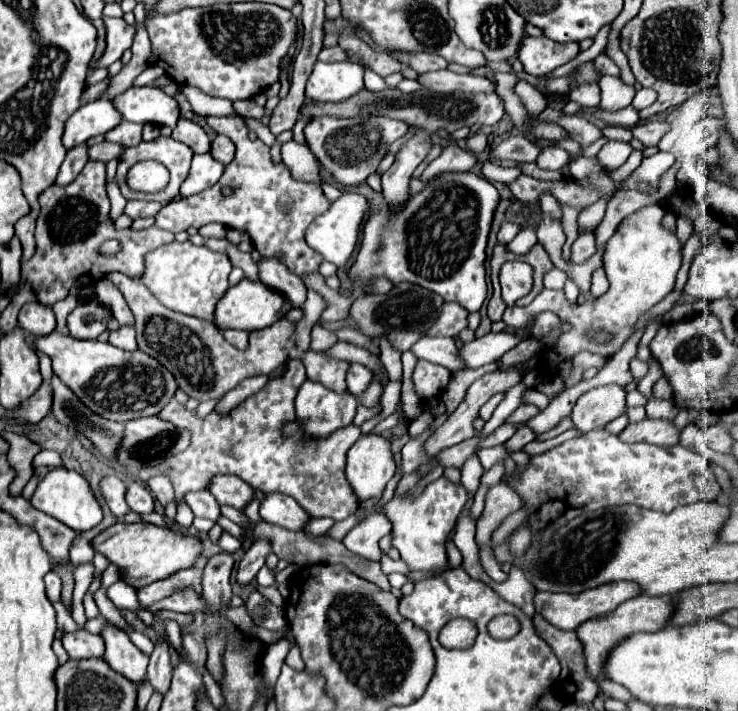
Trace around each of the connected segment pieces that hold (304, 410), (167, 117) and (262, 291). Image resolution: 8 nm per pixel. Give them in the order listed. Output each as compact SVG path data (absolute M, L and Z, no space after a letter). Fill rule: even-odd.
M306 380L300 388L298 388L298 396L296 396L296 422L300 422L300 436L302 438L328 438L332 432L352 424L354 416L356 416L356 396L352 396L350 392L338 394L326 386L322 386L320 382L312 382Z
M154 86L128 88L114 98L114 104L124 120L134 124L158 124L174 128L180 120L178 102Z
M244 278L222 296L222 300L218 302L214 320L222 330L236 328L236 330L254 332L254 330L262 330L262 328L278 322L280 318L284 318L288 308L292 308L292 304L288 304L288 300L284 300L284 296L280 296L280 292L272 292L272 288L268 288L260 280Z

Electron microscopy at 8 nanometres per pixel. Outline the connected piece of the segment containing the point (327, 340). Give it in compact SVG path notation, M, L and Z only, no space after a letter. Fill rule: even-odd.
M318 322L312 328L309 349L314 351L324 351L332 347L337 340L334 332L326 330L321 326L321 322Z

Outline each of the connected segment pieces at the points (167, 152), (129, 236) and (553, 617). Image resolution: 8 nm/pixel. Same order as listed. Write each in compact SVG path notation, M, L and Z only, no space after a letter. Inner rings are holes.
M158 136L156 140L140 142L138 146L128 148L124 152L124 156L120 156L118 174L116 174L122 196L126 200L158 200L158 202L166 204L170 198L174 198L178 194L180 184L188 176L190 160L192 160L192 150L190 148L186 148L182 142L178 142L174 138L164 138L164 136ZM140 160L156 160L156 162L164 164L168 168L168 172L170 172L168 186L162 188L160 192L152 192L152 194L134 192L132 188L128 188L126 174Z
M86 162L78 178L68 186L52 186L40 194L40 216L36 222L36 252L30 260L22 262L20 284L8 288L6 296L12 298L22 284L30 284L36 300L44 306L52 306L58 300L64 300L70 288L86 288L96 284L108 272L124 272L128 278L144 274L144 256L146 252L174 242L174 234L157 228L155 225L145 230L124 228L118 230L110 220L110 202L104 190L106 182L106 164ZM116 238L122 242L122 250L116 256L102 256L98 252L104 240Z
M620 580L616 584L602 584L600 588L592 588L588 592L580 592L580 594L572 594L572 596L564 596L564 594L552 594L552 592L536 592L534 596L534 604L536 610L550 622L556 624L558 628L564 630L576 630L580 624L584 624L586 620L604 616L608 612L612 612L614 608L618 608L622 602L636 598L640 594L640 588L636 588L636 584Z

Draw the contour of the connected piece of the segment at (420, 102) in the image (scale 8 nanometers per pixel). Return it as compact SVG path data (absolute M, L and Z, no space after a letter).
M364 88L364 92L356 92L356 96L350 96L342 102L312 102L308 106L300 108L300 114L310 122L320 116L388 116L394 120L402 120L410 126L424 126L432 134L438 130L446 130L448 134L456 132L464 126L494 126L504 116L504 102L496 92L490 94L464 94L464 92L452 92L452 94L436 94L436 106L434 106L434 92L430 90L416 90L412 94L402 94L396 88L384 88L380 92L370 92Z

